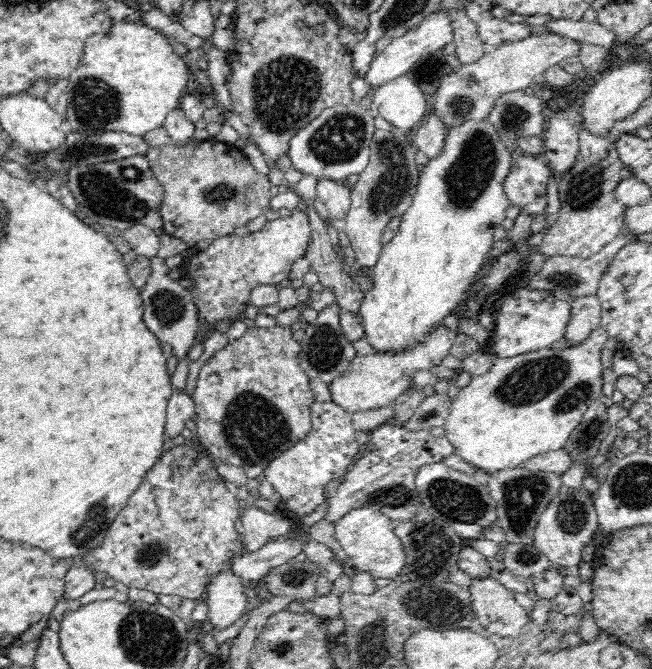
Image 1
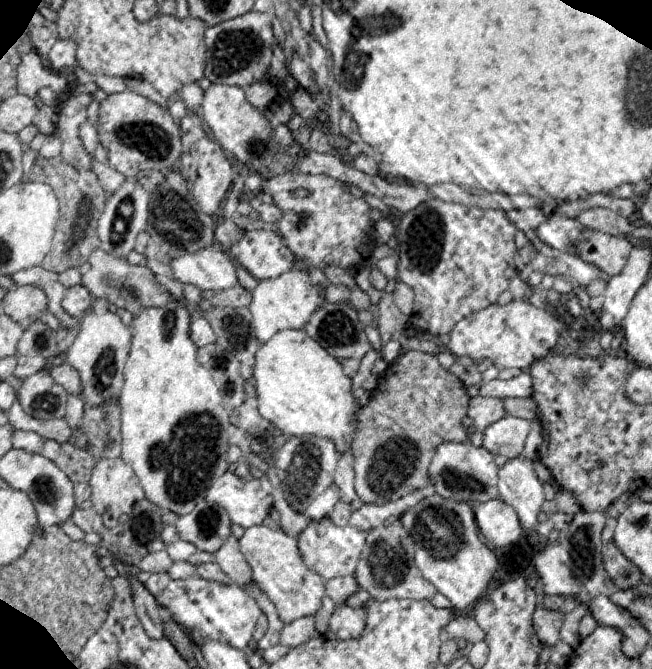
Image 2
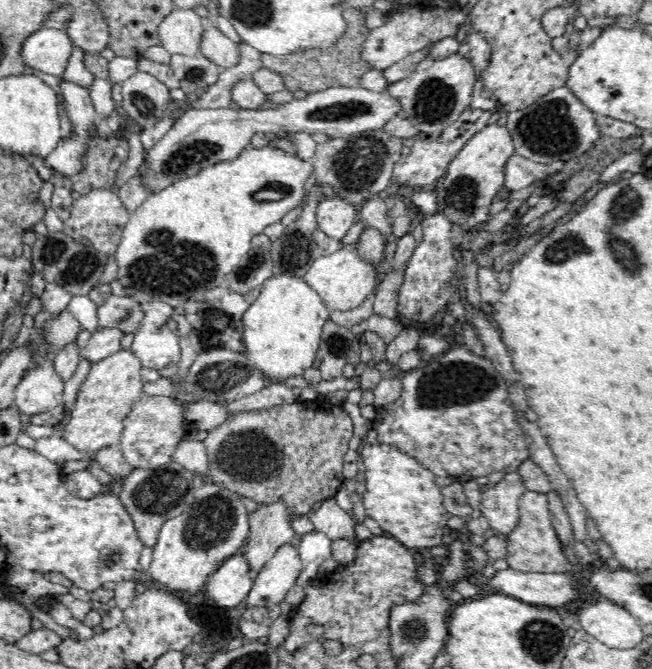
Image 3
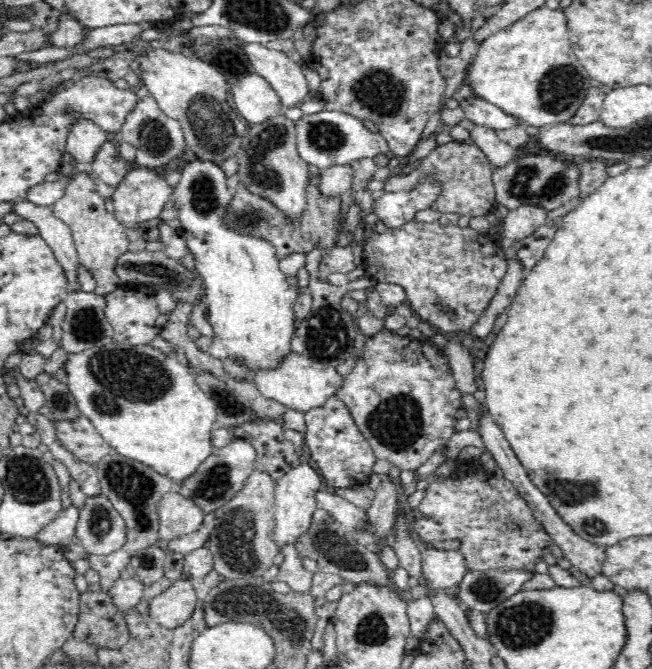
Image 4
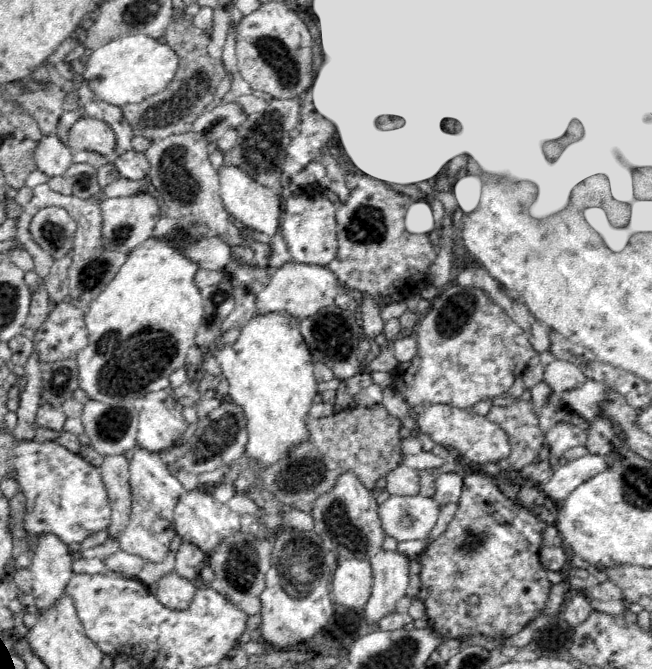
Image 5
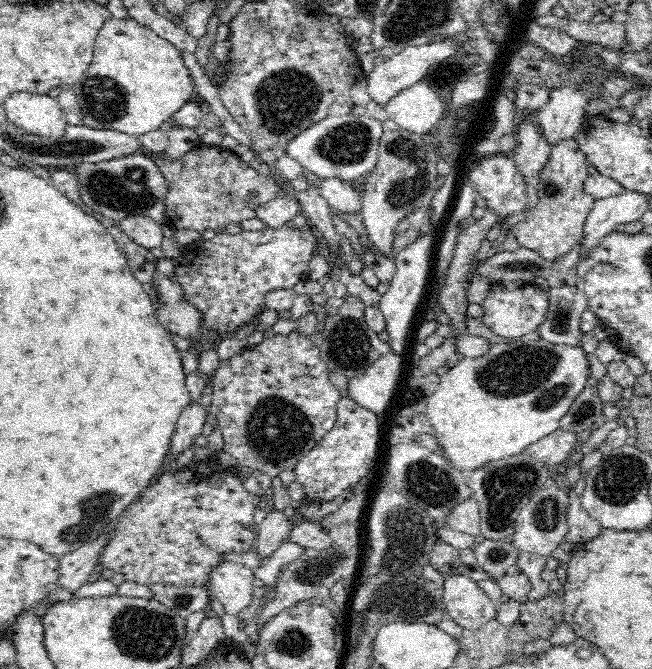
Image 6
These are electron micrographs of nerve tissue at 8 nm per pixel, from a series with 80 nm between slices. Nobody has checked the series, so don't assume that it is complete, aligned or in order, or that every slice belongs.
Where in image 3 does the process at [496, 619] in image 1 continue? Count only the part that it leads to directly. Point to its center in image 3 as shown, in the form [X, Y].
[216, 46]

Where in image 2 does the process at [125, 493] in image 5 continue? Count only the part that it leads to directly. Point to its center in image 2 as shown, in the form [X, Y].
[228, 557]

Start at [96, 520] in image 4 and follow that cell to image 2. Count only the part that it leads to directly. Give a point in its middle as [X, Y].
[41, 396]

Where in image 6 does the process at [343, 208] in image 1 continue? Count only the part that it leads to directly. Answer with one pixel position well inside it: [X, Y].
[345, 197]

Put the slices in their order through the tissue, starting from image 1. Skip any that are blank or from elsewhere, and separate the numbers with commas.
1, 6, 4, 5, 2, 3

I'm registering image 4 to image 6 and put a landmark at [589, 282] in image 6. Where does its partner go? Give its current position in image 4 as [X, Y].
[54, 284]

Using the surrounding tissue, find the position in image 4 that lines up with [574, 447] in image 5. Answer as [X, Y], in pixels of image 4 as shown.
[516, 141]

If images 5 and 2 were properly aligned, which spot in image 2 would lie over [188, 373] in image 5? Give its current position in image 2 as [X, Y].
[235, 445]

